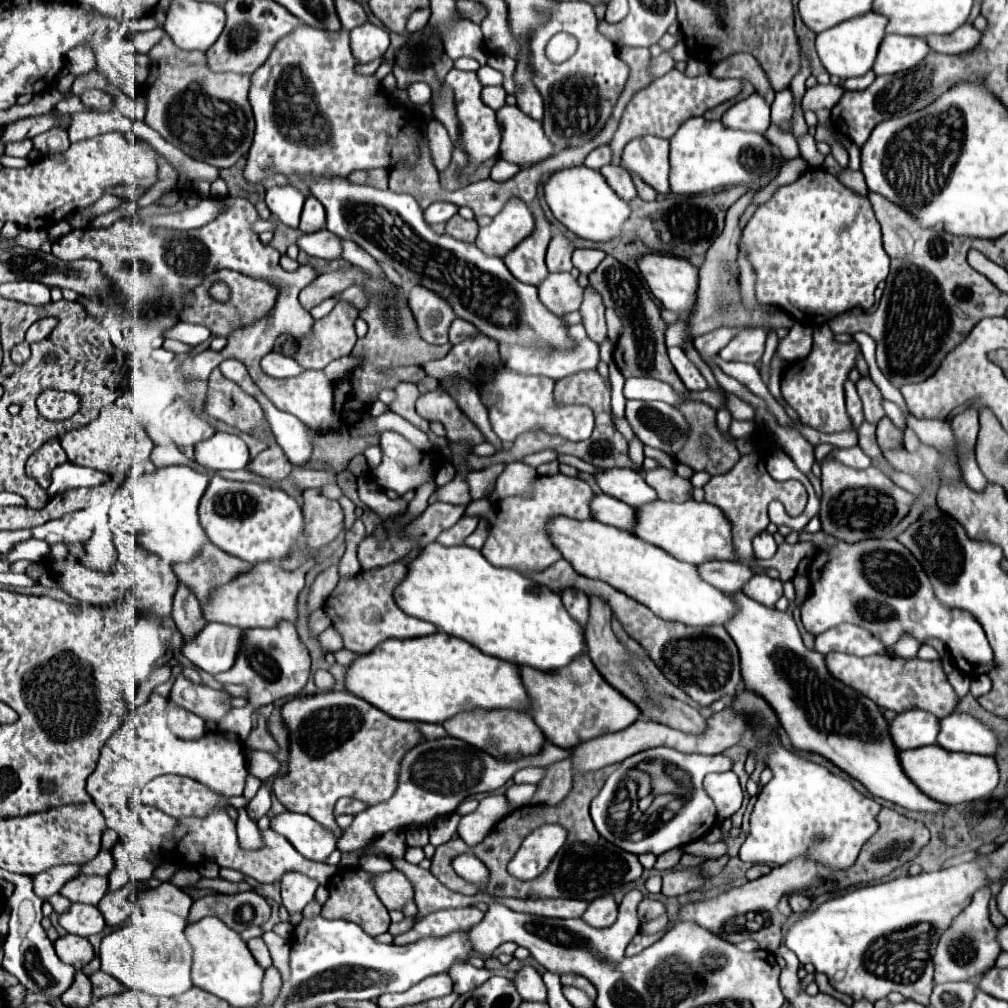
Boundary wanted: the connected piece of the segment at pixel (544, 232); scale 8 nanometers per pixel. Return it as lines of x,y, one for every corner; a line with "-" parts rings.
533,207
533,215
535,215
535,231
531,237
527,237
525,241
521,241
511,253
507,253
507,257
503,259
507,269
513,273
513,277
517,277
519,281
527,283
527,285
539,285
547,275
547,267
545,267
545,251
547,245
551,241
551,225
545,219
541,207

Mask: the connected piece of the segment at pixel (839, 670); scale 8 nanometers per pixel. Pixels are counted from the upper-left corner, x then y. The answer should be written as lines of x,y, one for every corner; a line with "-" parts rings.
827,653
825,663
829,673
839,679
841,683
849,685
857,693
863,693
871,701
875,701
881,709
891,709
895,713
921,709
933,713
935,717
943,719
957,709
959,697
947,681
947,675
941,667
941,661
923,661
903,659
895,655
869,655
869,657
855,657
847,653

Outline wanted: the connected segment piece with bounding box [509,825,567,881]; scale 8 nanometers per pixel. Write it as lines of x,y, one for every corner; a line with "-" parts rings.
543,825
535,829
523,839
519,851
511,859
509,873
525,881
537,877
539,873
545,871
545,867
549,865
549,859
555,857
557,849
561,849
561,845
565,843
565,837
567,833
559,825

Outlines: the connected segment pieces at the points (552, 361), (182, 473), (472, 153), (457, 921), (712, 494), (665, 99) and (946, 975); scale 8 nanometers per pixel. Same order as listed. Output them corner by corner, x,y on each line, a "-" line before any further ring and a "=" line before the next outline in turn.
582,323
570,325
568,333
575,339
577,347
569,353
561,353
559,349
551,349
551,351
539,351
539,349
533,349
533,347
519,347
519,345
501,345
499,347
499,353
501,353
501,359
503,359
503,365
509,367
511,371
515,373
523,373
523,375
541,375
541,377
549,377
549,379
563,379
563,377
569,377
573,373
581,373
581,371
593,371
597,369
599,365
599,345
593,343
587,333
585,333
585,327
=
185,465
161,467
139,477
127,475
113,495
113,505
109,509
111,523
127,533
133,533
143,549
159,555
171,565
185,563
193,559
205,543
209,543
197,517
197,505
207,485
207,473
199,473
=
451,69
445,77
445,83
455,91
455,105
457,105
457,115
459,115
459,127
461,127
461,141
465,145
465,153
471,159
471,165
465,169
467,175
475,171
475,167
499,153
499,143
501,143
501,129
495,119
495,111
489,109
481,101
481,83
477,79
477,73
473,71
461,71
461,69
=
461,907
461,909
441,909
437,913
427,915
425,919
417,921
407,933
393,937
393,945
407,945
413,943
425,935
443,937
445,933
467,929
477,925
483,919
483,911
477,907
=
759,435
755,437
757,441
757,449
749,455
743,455
741,461
725,475
719,475
719,477
713,477
705,487
705,501
719,507
727,521
731,523
733,527
733,547
735,547
735,553
737,553
737,559
739,561
745,561
749,557
753,557
753,547
751,547
751,539
765,531
765,527
769,525
769,517
767,517
767,505
773,501
773,499
779,499
787,513
789,515
801,515
803,509
805,509
805,503
807,503
807,491
801,483
797,481
787,481
787,483
779,483
775,479
769,477
767,469
765,469
765,447
761,441
759,441
=
673,69
667,75
655,79
649,87
641,89
627,105
621,125
617,129
617,133
611,139
611,149
613,149
613,163
619,165
619,157
621,151
625,147
625,143
629,143
635,137
643,137
643,135
655,135
661,139
671,139
677,129
691,117
703,115
707,109
717,107
723,101
729,101
731,97
735,97
741,91
741,81
739,79
715,79
709,73
707,75
699,75
699,77
687,77
685,73
=
989,887
979,889
971,901
971,905
967,905
959,917
953,921
953,925
941,935
937,953
933,957
935,963
935,983
947,983
947,981
969,981
981,973
985,973
987,969
991,969
995,965
997,955
1001,953
1001,947
995,941
995,927
989,921
989,905
991,899
991,891

